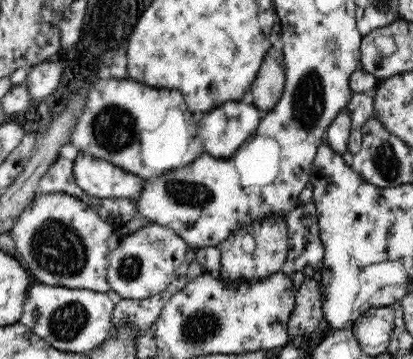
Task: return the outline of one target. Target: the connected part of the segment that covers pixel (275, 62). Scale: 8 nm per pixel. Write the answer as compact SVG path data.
M279 44L271 46L250 89L254 97L253 105L257 106L262 114L271 111L284 92L286 77L283 57L284 53Z

